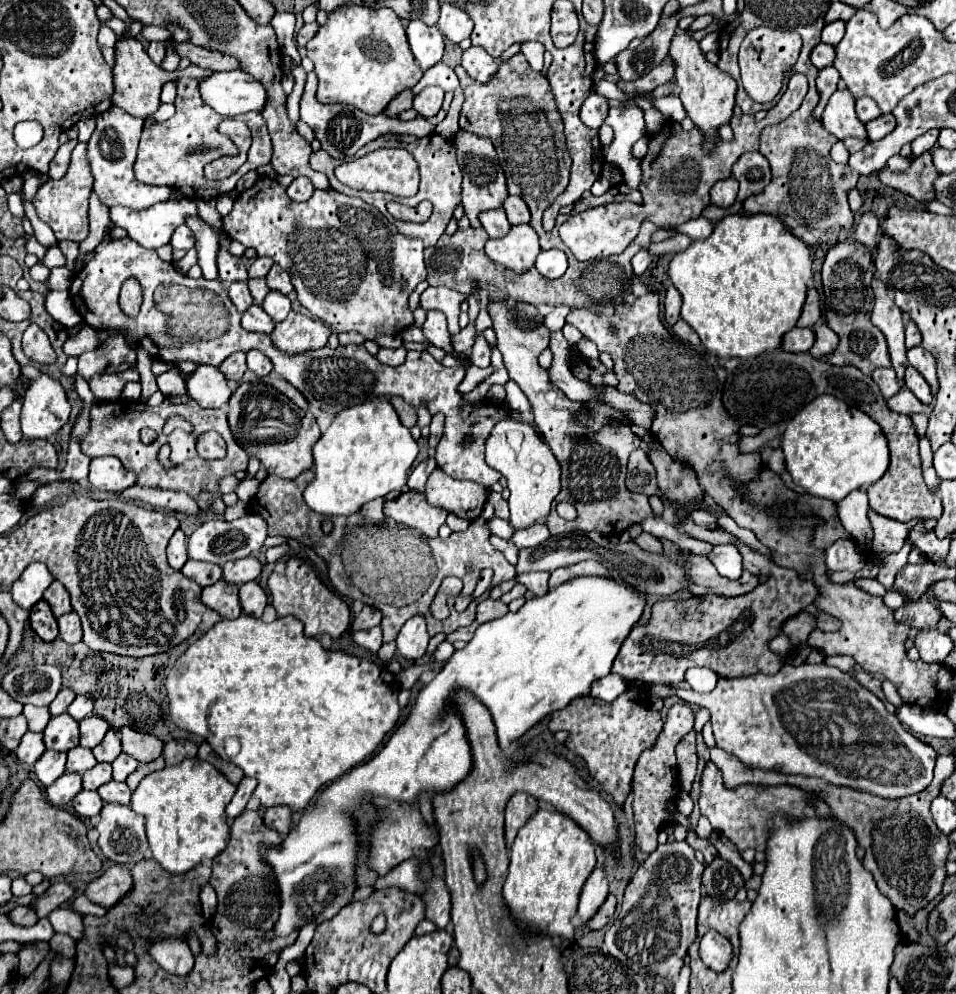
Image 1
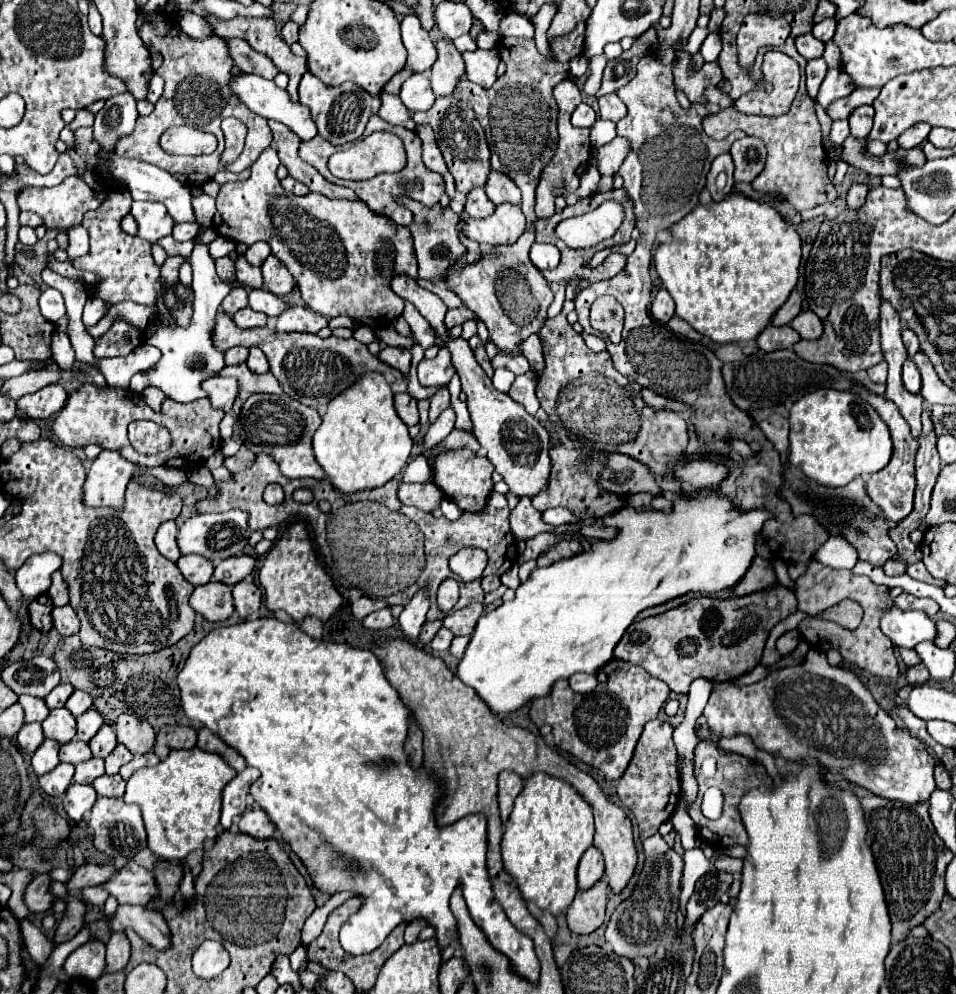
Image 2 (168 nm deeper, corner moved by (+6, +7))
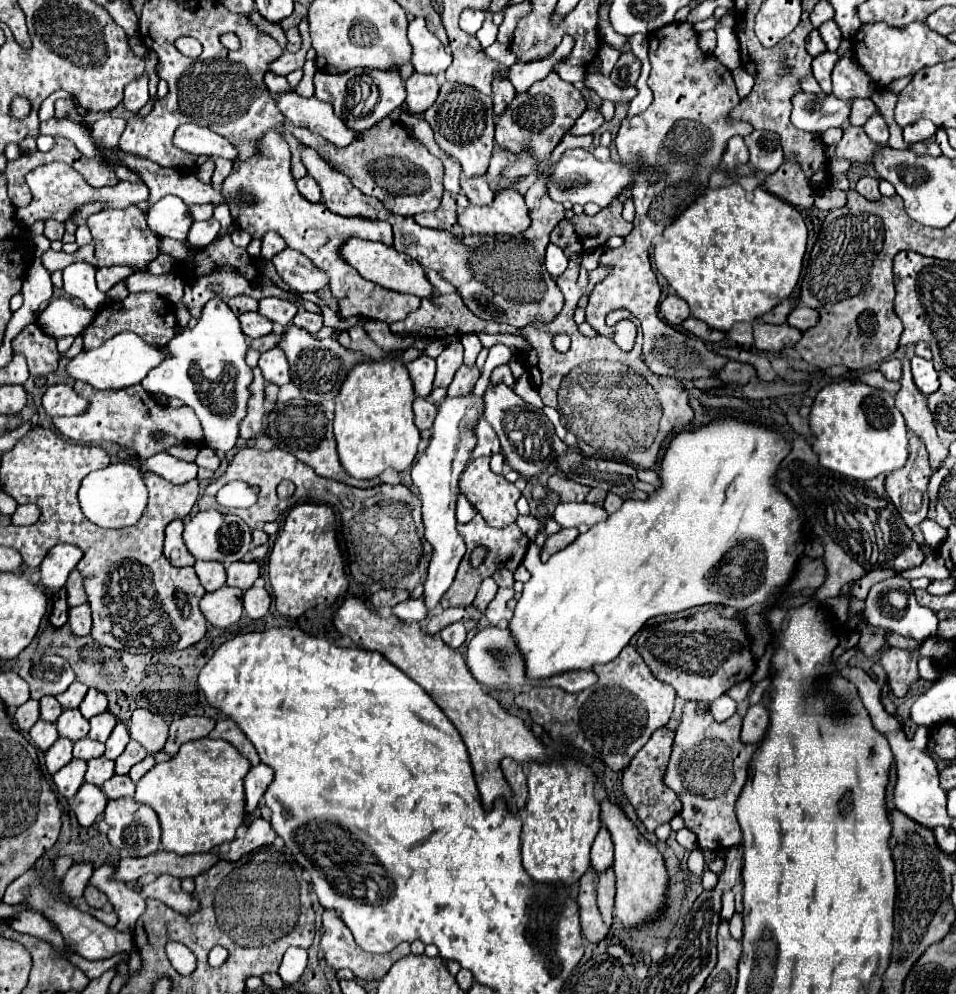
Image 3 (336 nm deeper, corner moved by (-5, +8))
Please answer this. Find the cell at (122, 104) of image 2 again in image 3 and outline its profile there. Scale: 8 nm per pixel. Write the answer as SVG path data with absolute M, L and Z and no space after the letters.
M144 72L142 78L130 82L130 86L126 86L124 90L124 108L132 114L136 114L146 102L148 102L148 74Z

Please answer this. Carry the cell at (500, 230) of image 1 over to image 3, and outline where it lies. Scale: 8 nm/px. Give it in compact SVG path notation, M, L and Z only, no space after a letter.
M484 178L460 180L460 186L474 206L490 206L494 202L494 192L488 188L488 182Z

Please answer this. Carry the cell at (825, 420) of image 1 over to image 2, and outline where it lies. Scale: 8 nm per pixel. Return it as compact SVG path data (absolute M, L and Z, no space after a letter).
M817 389L803 395L791 407L789 423L789 463L827 487L841 487L857 475L881 471L893 453L889 427L863 397L851 391Z

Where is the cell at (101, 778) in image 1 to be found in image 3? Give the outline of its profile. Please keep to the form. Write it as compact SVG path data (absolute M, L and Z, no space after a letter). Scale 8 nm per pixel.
M100 756L88 762L88 770L86 770L86 782L94 784L94 786L102 786L108 778L114 776L114 762Z

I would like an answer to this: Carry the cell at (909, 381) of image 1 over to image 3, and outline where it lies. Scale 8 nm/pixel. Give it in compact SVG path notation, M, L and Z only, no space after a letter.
M914 356L910 362L912 362L912 374L914 374L914 382L916 382L918 390L926 396L936 392L938 390L938 374L934 370L934 364L930 360L924 360L918 356Z

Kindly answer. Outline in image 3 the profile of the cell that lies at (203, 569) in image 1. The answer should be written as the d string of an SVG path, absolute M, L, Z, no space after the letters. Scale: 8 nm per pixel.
M196 560L194 570L206 588L206 592L214 592L226 584L226 568L214 560Z

